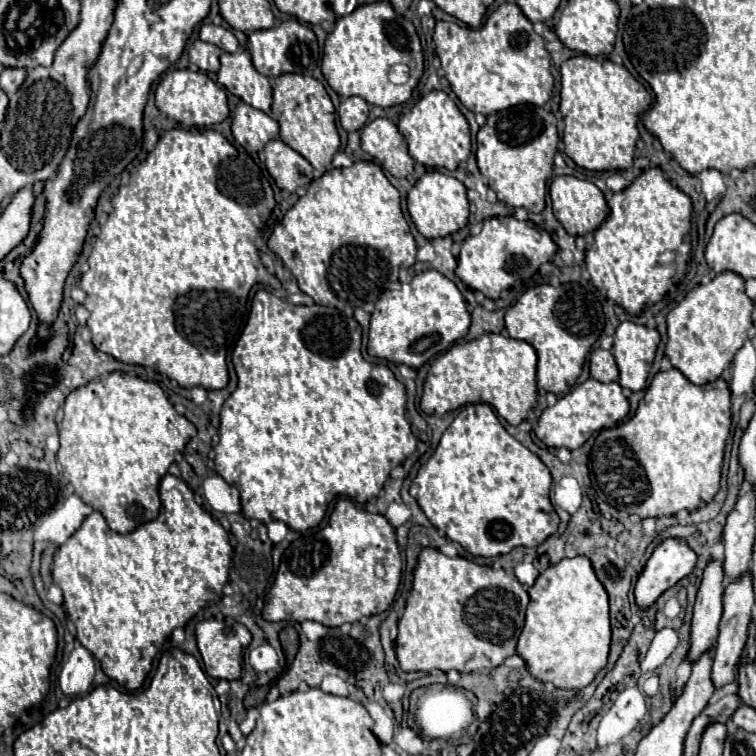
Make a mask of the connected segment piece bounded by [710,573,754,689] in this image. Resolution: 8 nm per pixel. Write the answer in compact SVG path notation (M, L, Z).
M746 573L736 583L730 583L724 589L724 613L720 619L720 635L718 635L716 651L712 657L712 675L710 675L716 689L736 681L736 667L746 643L748 623L752 621L752 609L754 609L754 589L752 589L752 577Z

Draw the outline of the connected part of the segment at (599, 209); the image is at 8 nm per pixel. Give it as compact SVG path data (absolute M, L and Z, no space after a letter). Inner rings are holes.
M568 175L554 177L550 183L550 197L552 197L552 207L554 207L556 219L562 223L562 227L570 235L586 235L590 231L596 231L610 213L602 191L594 183L584 181L584 179L576 179L576 177L568 177Z

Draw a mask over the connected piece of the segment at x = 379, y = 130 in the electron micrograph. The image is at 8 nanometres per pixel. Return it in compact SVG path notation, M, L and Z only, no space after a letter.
M374 119L362 129L362 149L394 177L408 177L414 171L406 141L390 119Z

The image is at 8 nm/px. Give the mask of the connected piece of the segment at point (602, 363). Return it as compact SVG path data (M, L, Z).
M594 349L590 353L590 375L602 383L618 381L618 365L610 351Z

